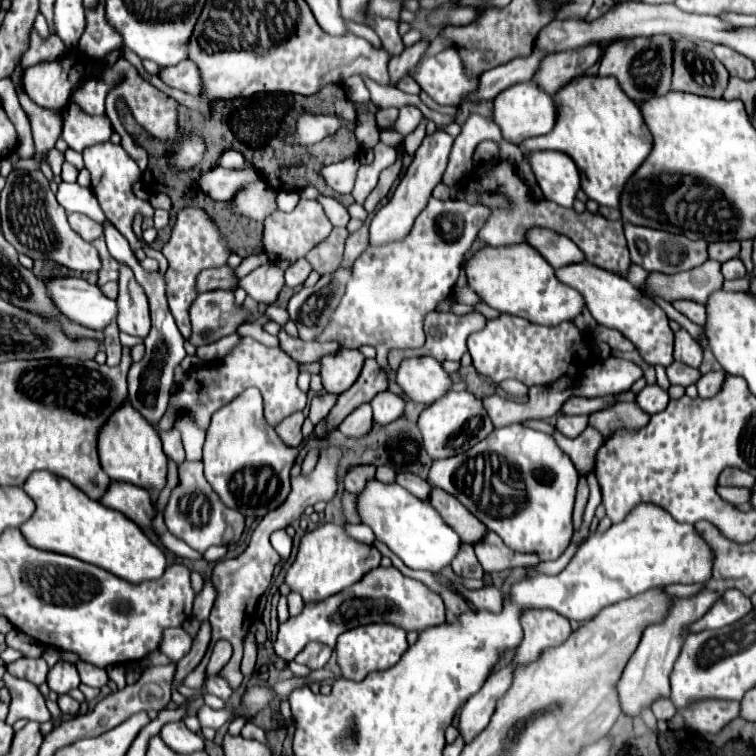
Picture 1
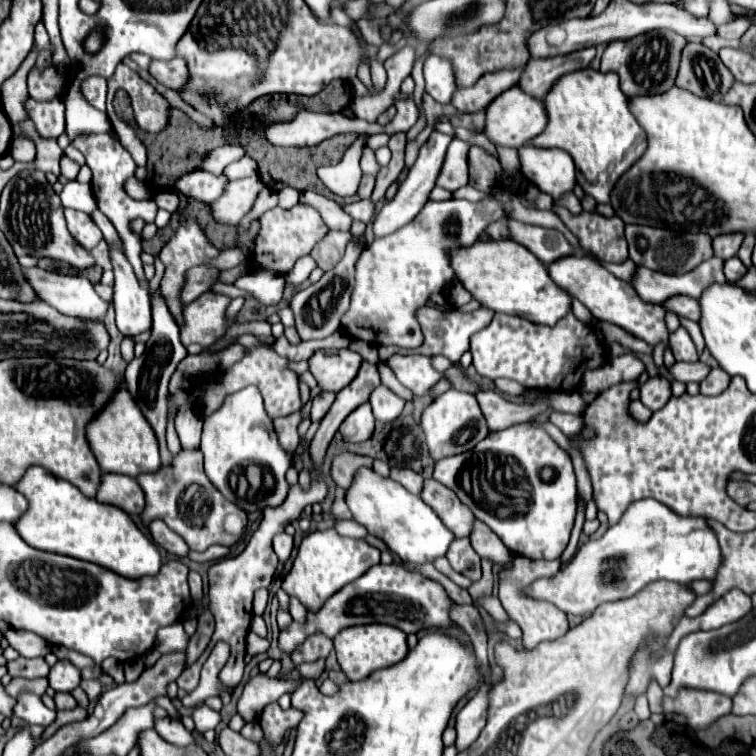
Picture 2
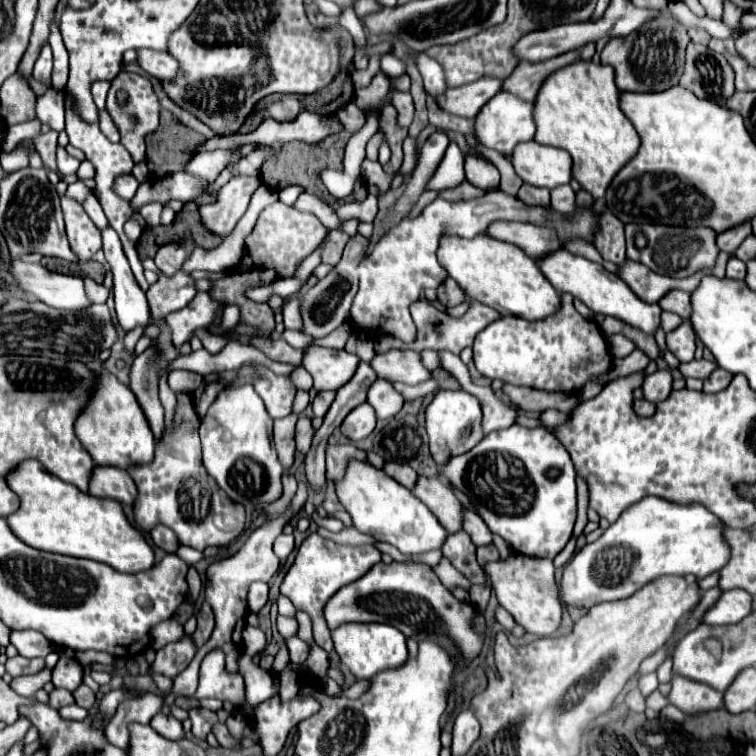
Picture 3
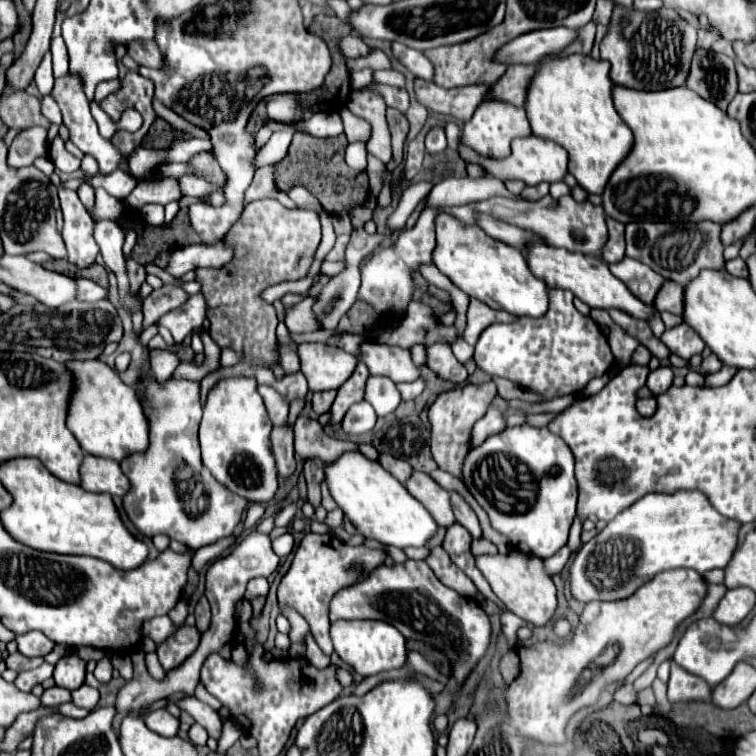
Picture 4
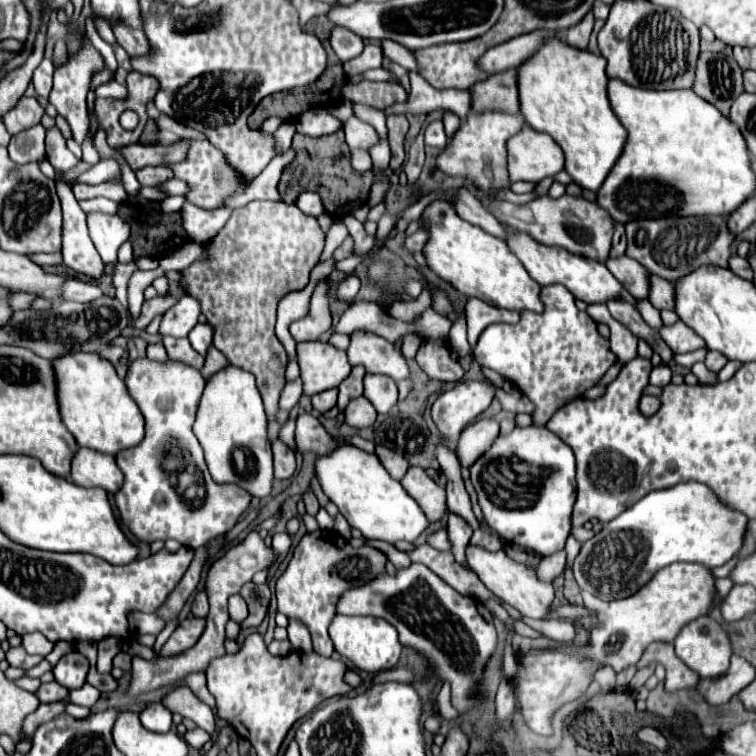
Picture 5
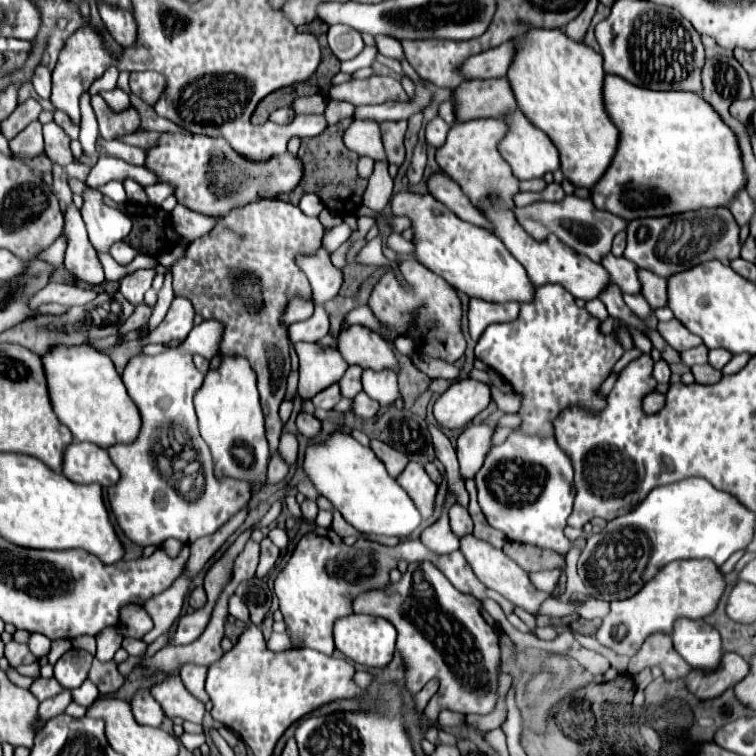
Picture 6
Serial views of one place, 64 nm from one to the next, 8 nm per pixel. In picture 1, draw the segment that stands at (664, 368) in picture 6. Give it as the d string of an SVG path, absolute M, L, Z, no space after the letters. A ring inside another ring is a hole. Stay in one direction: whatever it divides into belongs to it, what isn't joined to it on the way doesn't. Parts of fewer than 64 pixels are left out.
M650 384L650 386L644 386L644 390L638 394L636 402L640 404L640 408L644 412L656 414L668 406L668 392L664 388L660 388L658 384Z

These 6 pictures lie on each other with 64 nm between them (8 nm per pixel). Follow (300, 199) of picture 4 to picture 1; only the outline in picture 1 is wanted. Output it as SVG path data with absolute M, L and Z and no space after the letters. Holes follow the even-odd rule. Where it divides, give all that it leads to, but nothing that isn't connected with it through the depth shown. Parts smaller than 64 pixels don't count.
M282 190L278 194L278 208L282 212L292 212L294 206L298 204L298 200L300 200L300 196L298 196L296 190Z

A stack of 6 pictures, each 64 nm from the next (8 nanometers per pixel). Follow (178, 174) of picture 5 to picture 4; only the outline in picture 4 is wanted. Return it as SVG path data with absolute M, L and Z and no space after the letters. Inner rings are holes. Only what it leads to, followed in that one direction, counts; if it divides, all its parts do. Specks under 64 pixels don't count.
M200 152L200 154L192 156L188 166L194 170L196 178L206 180L208 184L216 184L218 190L222 190L226 186L226 174L218 166L218 162L216 162L212 152Z

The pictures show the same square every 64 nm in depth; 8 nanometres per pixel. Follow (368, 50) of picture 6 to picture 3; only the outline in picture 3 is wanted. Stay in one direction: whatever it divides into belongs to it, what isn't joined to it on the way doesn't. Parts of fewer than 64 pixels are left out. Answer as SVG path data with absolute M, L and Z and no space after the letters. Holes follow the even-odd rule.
M384 54L380 58L380 70L386 72L388 76L400 76L404 72L404 68L406 68L406 64L392 54Z

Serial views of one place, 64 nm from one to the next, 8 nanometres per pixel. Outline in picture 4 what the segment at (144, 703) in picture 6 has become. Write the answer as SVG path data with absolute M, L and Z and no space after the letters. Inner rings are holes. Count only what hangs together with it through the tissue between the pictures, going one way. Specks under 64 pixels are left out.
M158 708L158 710L148 712L144 722L152 732L156 732L160 736L176 736L178 726L180 726L180 722L166 708Z

